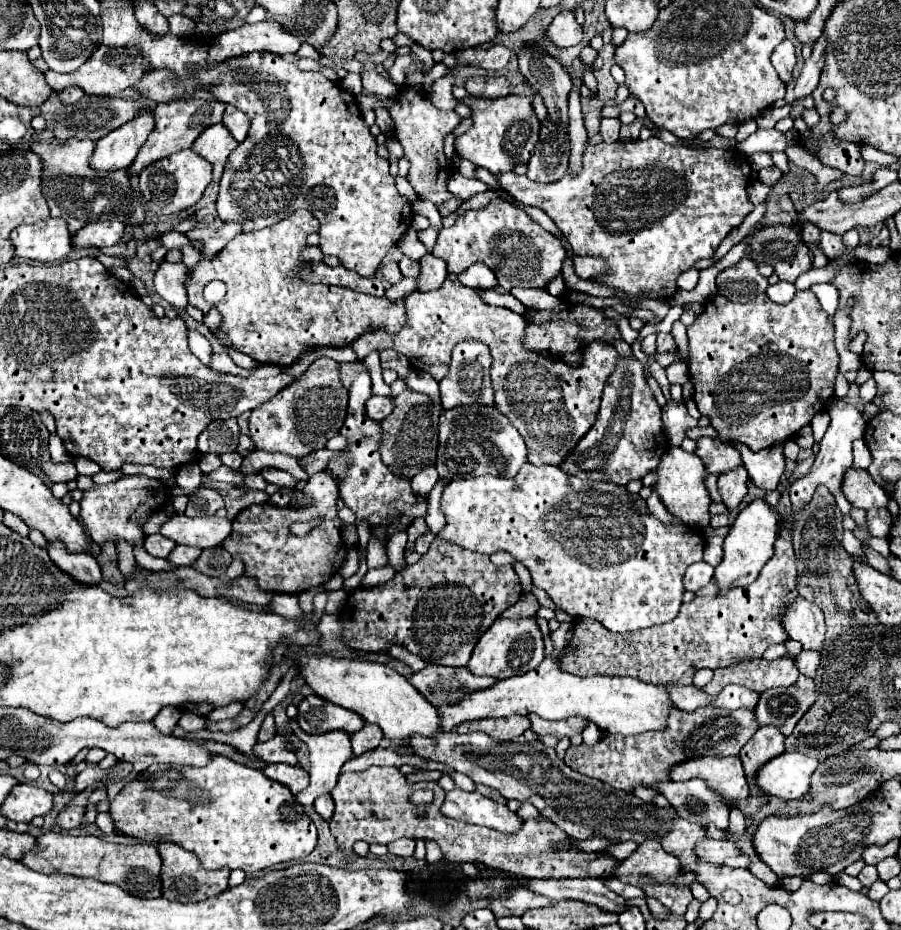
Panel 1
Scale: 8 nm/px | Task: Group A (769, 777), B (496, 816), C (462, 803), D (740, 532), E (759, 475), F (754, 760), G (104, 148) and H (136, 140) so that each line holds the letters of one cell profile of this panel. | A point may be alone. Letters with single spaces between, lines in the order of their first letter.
A
B C
D
E
F
G H

